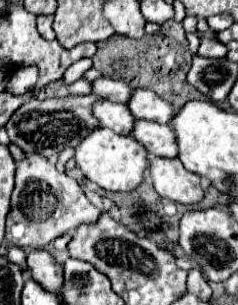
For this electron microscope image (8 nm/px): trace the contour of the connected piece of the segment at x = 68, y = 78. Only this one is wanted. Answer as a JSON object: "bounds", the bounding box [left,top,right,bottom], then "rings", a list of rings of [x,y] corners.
{"bounds":[63,59,93,85],"rings":[[[83,59],[83,61],[79,61],[79,63],[73,63],[73,65],[65,71],[63,83],[65,83],[65,85],[71,85],[71,83],[79,81],[79,79],[85,75],[85,71],[91,69],[91,67],[93,67],[93,61],[91,61],[91,59]]]}

